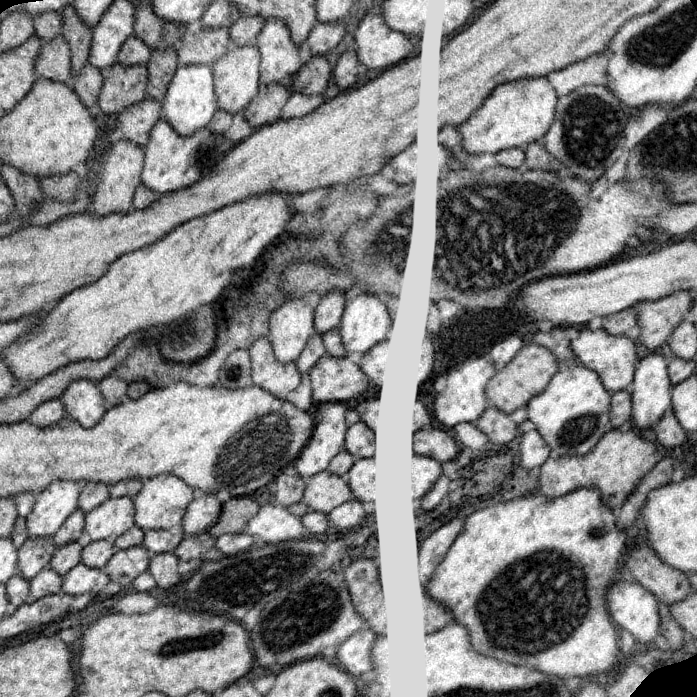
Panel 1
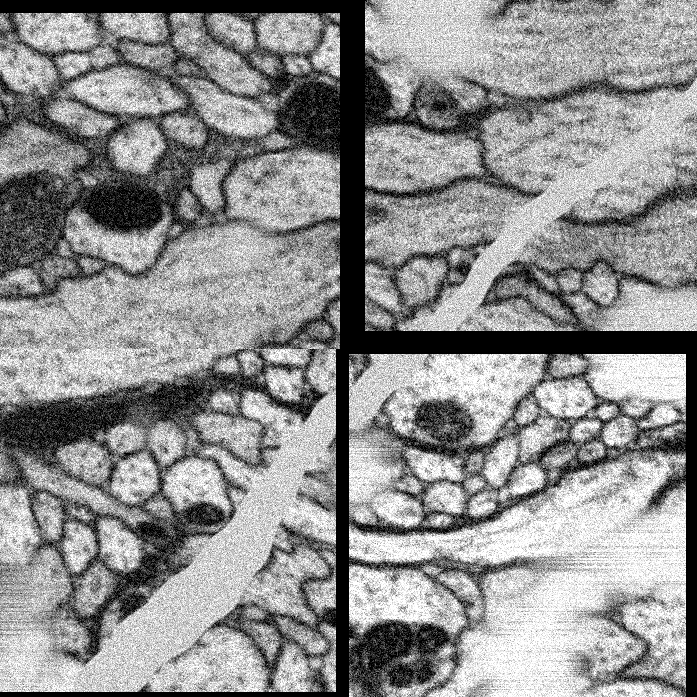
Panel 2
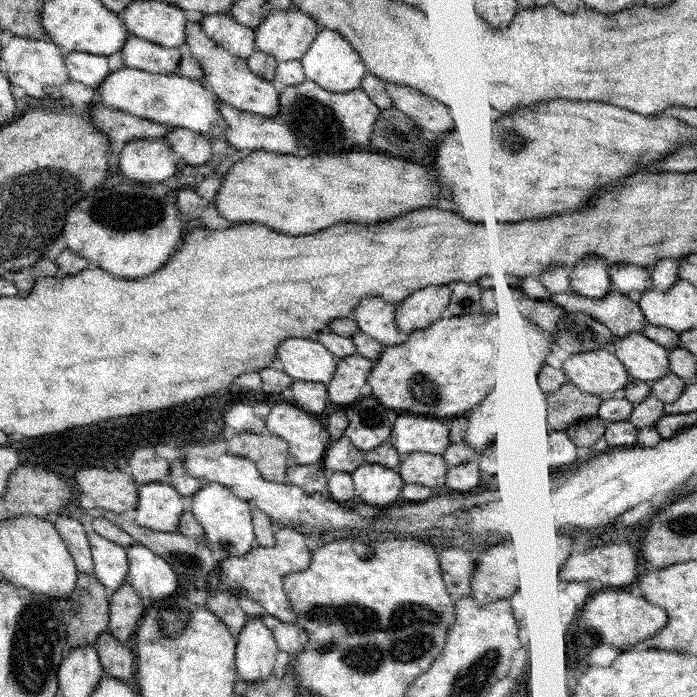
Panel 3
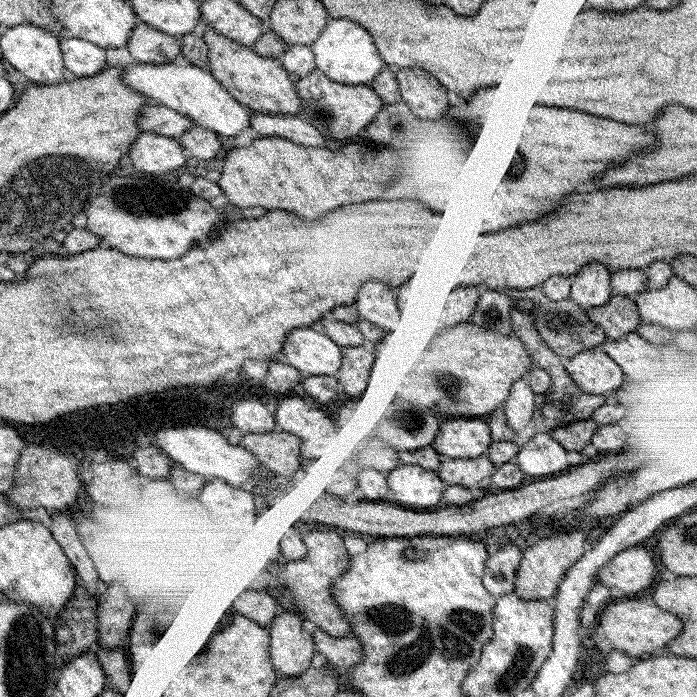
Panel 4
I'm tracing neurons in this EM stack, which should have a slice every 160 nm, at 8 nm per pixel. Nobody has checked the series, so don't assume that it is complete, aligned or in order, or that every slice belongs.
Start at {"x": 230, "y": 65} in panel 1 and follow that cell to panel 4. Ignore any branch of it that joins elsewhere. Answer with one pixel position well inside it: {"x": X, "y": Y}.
{"x": 300, "y": 21}

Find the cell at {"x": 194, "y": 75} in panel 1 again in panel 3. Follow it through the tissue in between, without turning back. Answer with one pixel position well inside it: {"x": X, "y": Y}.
{"x": 334, "y": 63}

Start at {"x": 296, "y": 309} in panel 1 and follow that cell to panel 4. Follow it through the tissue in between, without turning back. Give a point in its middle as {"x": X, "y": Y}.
{"x": 379, "y": 304}

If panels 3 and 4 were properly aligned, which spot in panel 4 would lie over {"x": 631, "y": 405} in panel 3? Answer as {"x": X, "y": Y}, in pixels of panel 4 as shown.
{"x": 623, "y": 411}

